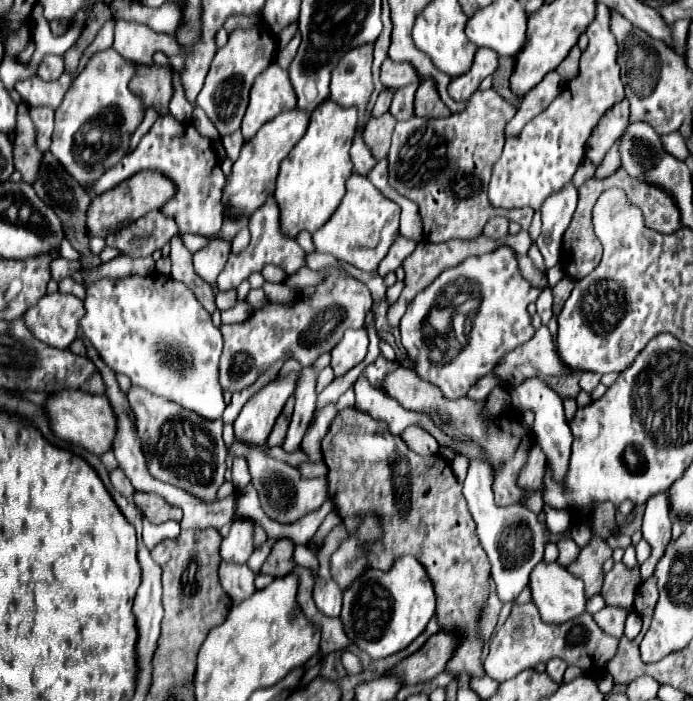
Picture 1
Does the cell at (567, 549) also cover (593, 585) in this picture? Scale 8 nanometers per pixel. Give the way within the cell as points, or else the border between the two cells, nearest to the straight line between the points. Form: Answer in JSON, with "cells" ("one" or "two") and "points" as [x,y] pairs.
{"cells":"two","points":[[567,568],[572,562],[575,562],[577,560],[577,557],[581,552],[582,546]]}

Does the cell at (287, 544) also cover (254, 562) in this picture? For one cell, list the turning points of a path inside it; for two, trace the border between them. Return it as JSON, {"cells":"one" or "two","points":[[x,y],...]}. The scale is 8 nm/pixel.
{"cells":"two","points":[[260,574],[260,568],[263,566],[263,563],[267,560],[267,557],[271,554],[271,551],[273,550],[275,543],[277,543],[278,541]]}

